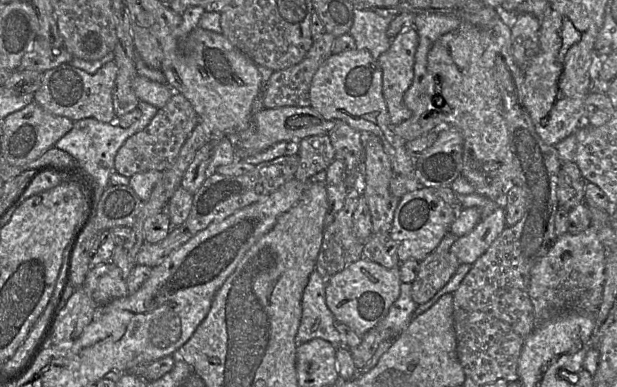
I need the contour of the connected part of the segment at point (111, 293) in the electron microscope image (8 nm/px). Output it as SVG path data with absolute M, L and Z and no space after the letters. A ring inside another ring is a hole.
M112 262L92 266L82 288L97 306L104 306L128 295L127 282L120 268Z

